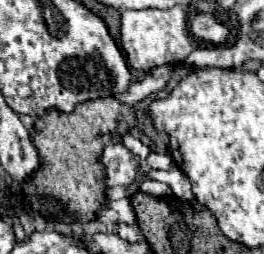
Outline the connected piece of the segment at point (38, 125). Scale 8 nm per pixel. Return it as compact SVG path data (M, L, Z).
M177 73L173 74L162 90L151 94L134 106L120 104L114 96L108 96L86 100L78 104L72 114L50 110L44 116L36 118L30 130L30 140L40 156L40 166L24 184L34 186L38 192L64 202L68 212L74 212L80 218L92 220L106 200L106 194L104 194L106 188L100 182L104 170L96 162L96 156L98 156L96 150L100 148L100 136L116 130L120 114L141 114L143 121L143 115L147 113L150 104L154 100L166 98L180 80L181 77Z

